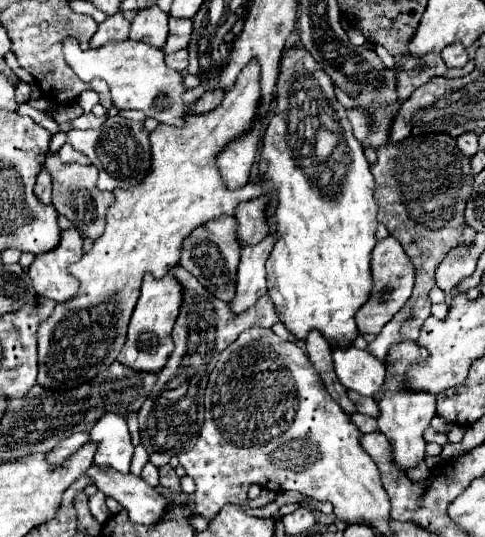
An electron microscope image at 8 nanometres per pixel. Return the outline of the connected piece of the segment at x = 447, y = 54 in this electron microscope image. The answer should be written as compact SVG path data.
M461 44L445 48L441 52L441 58L443 58L447 68L463 68L467 64L467 60L469 60L469 56L467 56L467 52L465 52L465 48Z

